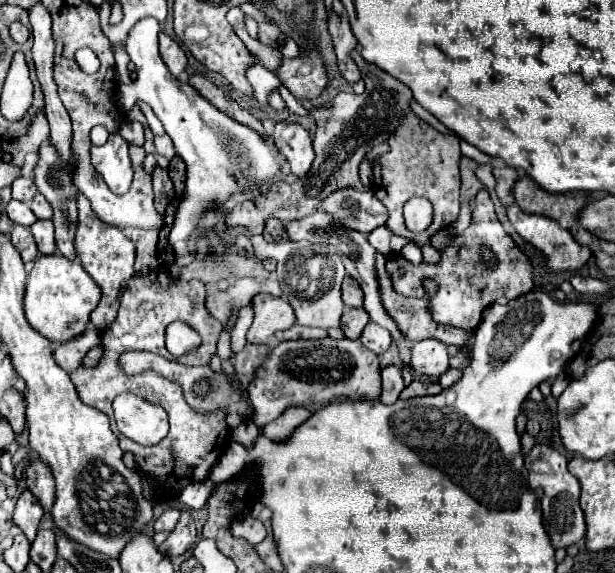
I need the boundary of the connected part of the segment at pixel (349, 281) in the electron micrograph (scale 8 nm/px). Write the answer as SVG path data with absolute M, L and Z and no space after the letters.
M346 275L344 277L344 283L342 283L342 299L344 299L344 303L348 307L362 307L360 285L350 275Z

